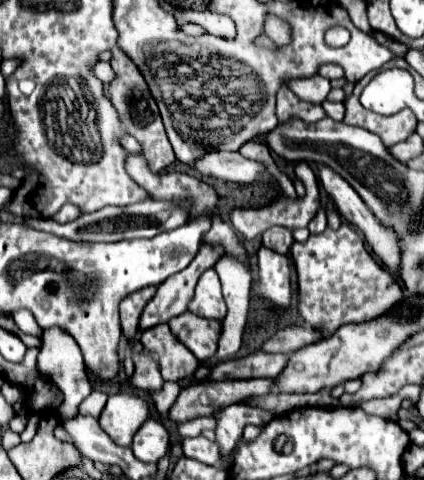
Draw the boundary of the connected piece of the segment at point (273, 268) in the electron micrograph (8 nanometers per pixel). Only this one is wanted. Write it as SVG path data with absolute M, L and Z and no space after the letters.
M261 248L259 256L259 284L253 288L253 296L273 302L275 306L289 306L291 302L291 280L289 260L269 248Z

